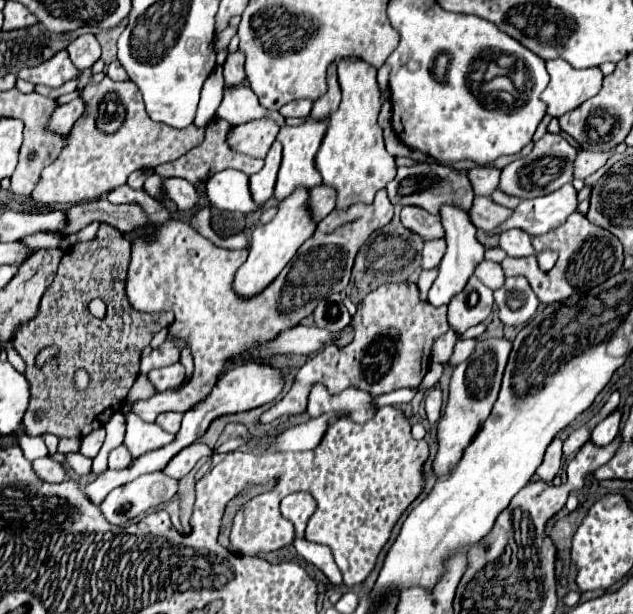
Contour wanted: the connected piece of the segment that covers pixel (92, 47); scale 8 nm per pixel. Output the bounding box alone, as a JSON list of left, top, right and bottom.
[68,34,100,70]

